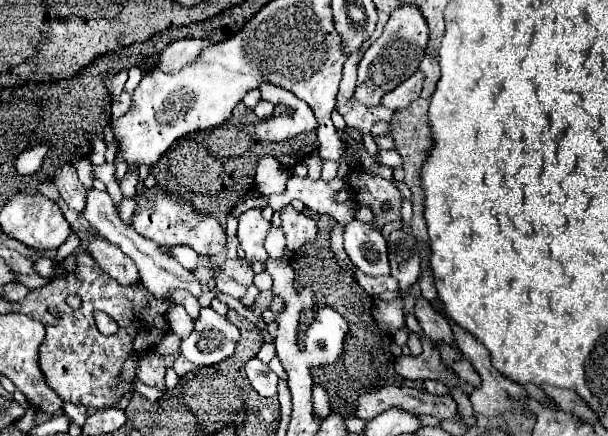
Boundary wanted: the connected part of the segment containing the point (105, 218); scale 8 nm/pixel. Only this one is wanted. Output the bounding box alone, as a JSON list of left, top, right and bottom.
[84,188,202,298]

